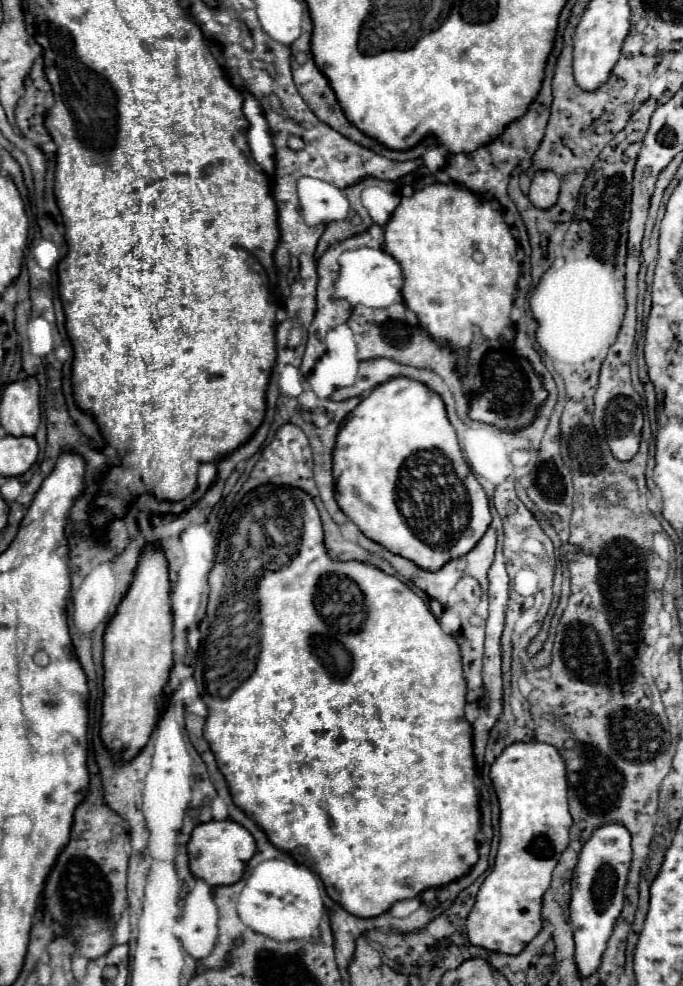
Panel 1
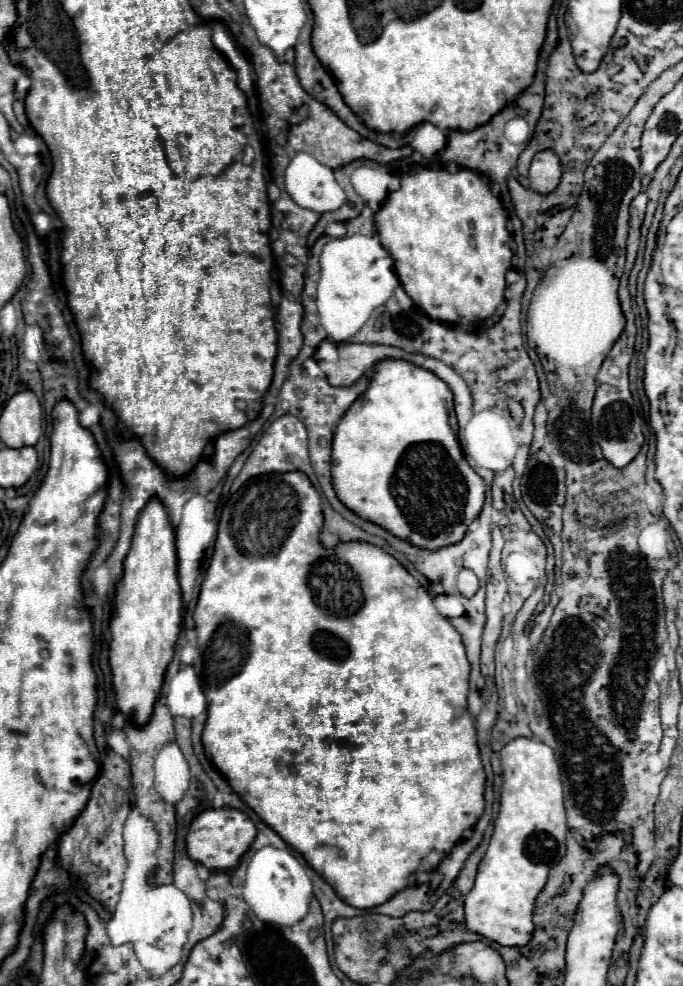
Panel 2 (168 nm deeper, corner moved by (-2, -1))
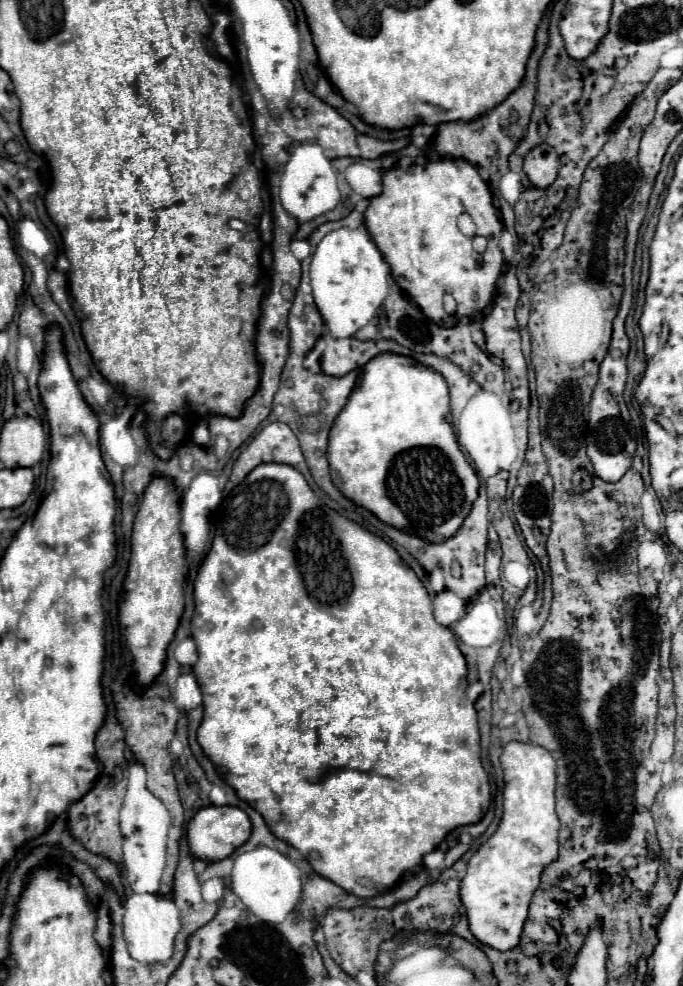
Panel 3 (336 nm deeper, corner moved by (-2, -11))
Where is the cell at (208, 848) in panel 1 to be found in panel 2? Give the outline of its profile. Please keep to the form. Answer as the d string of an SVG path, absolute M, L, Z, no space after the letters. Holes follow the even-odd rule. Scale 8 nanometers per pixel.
M207 808L201 812L197 818L193 818L185 844L187 844L187 854L191 860L207 866L209 870L229 870L235 868L241 860L241 856L247 852L251 842L255 840L255 824L251 818L237 810L237 808Z

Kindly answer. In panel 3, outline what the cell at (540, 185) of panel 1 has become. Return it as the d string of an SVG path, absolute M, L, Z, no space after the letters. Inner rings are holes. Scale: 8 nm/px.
M541 144L533 148L525 156L525 166L523 166L527 178L535 188L549 188L559 172L559 156L549 144Z

